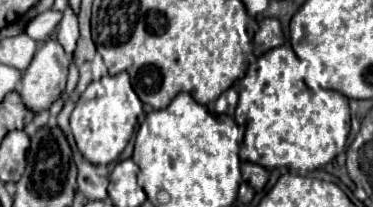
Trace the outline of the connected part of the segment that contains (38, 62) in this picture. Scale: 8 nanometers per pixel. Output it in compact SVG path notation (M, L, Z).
M46 41L38 47L32 63L22 75L20 97L24 105L36 115L60 97L66 87L70 57L64 53L58 41Z

